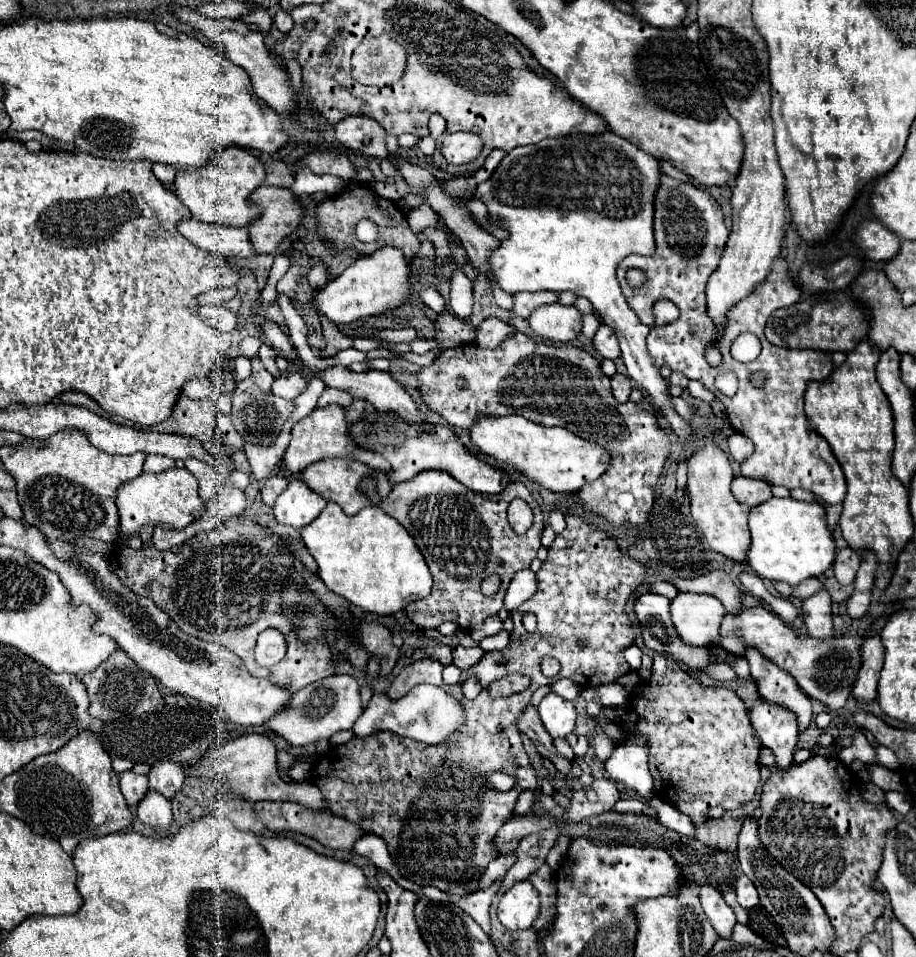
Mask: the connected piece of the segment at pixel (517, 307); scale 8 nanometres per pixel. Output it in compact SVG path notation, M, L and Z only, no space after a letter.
M518 293L514 295L514 313L528 319L536 307L556 301L558 301L558 293Z

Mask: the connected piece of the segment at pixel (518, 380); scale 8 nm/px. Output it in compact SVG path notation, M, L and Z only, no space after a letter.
M516 333L496 349L482 349L472 343L466 343L442 351L432 365L424 367L420 373L420 387L426 407L430 411L440 413L450 425L462 425L462 429L468 429L474 421L478 421L478 417L484 415L492 417L522 415L544 427L564 427L576 433L578 437L608 447L612 451L612 461L608 471L600 479L584 485L576 495L576 503L582 503L586 511L598 513L614 525L626 525L626 527L646 525L654 505L654 487L670 453L670 439L658 427L654 409L646 399L640 403L628 401L624 405L614 401L610 389L610 377L602 373L600 361L588 351L574 345L548 345L544 341L536 341L534 337L522 333Z

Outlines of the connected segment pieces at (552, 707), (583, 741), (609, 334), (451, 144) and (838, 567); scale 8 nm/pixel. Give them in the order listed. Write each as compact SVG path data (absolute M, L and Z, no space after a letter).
M548 693L538 705L540 719L552 737L566 737L576 725L576 707L572 701L562 699L556 693Z
M572 733L572 735L568 737L568 741L570 741L576 757L584 757L584 755L586 755L586 751L588 751L588 747L590 747L590 741L588 741L586 735L576 735L576 733Z
M600 325L600 329L596 331L594 347L602 357L612 361L616 361L622 355L622 351L618 349L618 339L614 337L614 331L608 325Z
M452 133L442 139L442 155L448 163L470 163L480 155L482 141L474 133Z
M844 547L836 553L836 561L834 561L834 577L838 579L840 585L850 585L856 577L856 571L860 567L860 557L856 551L852 551L850 547Z

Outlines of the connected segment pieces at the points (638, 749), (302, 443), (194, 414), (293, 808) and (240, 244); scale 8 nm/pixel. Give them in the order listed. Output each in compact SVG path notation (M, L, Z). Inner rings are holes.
M642 733L628 737L620 747L614 749L606 761L606 771L610 779L624 783L628 789L638 791L644 797L654 795L654 783L648 769L646 737L642 737Z
M326 405L322 409L314 409L312 415L304 417L302 421L298 421L292 427L292 443L284 453L284 465L296 475L296 473L304 471L310 463L328 459L328 457L352 457L352 459L358 459L358 461L370 465L372 469L386 473L386 475L390 473L390 463L380 453L364 449L350 439L348 423L344 423L344 407L340 407L340 405Z
M180 395L180 399L174 405L174 415L166 419L166 433L192 435L202 441L206 451L214 455L222 455L224 449L214 447L216 415L218 415L218 409L214 407L212 401L198 401L198 399Z
M258 801L254 805L256 809L256 815L258 819L272 831L298 831L302 835L308 835L308 837L314 837L316 841L320 841L322 845L330 847L330 849L346 849L346 851L352 851L354 849L354 841L360 839L362 835L366 835L366 831L356 825L356 823L350 823L348 819L344 817L336 817L332 815L330 811L322 811L322 809L308 809L300 803L294 803L294 801Z
M188 219L178 225L178 231L200 249L222 257L258 257L258 253L250 245L250 235L246 227L222 227L200 223L198 219Z

